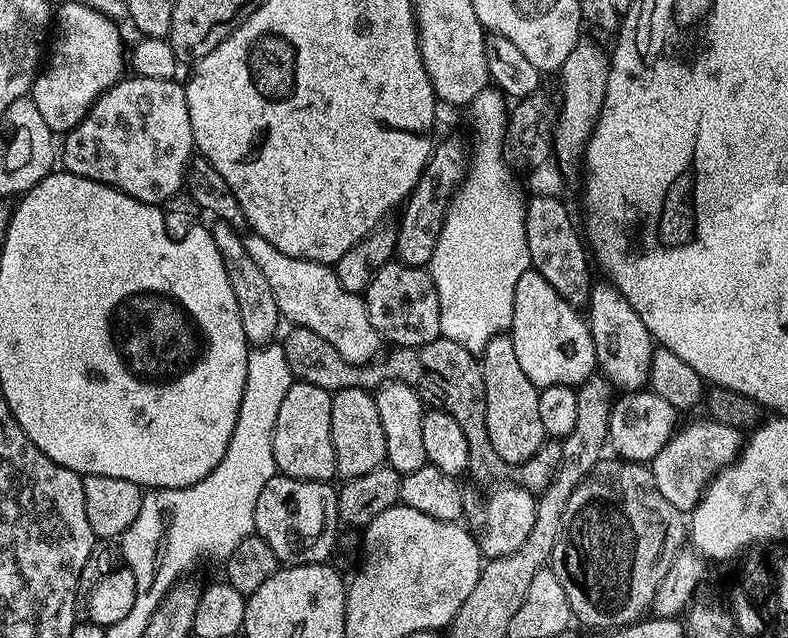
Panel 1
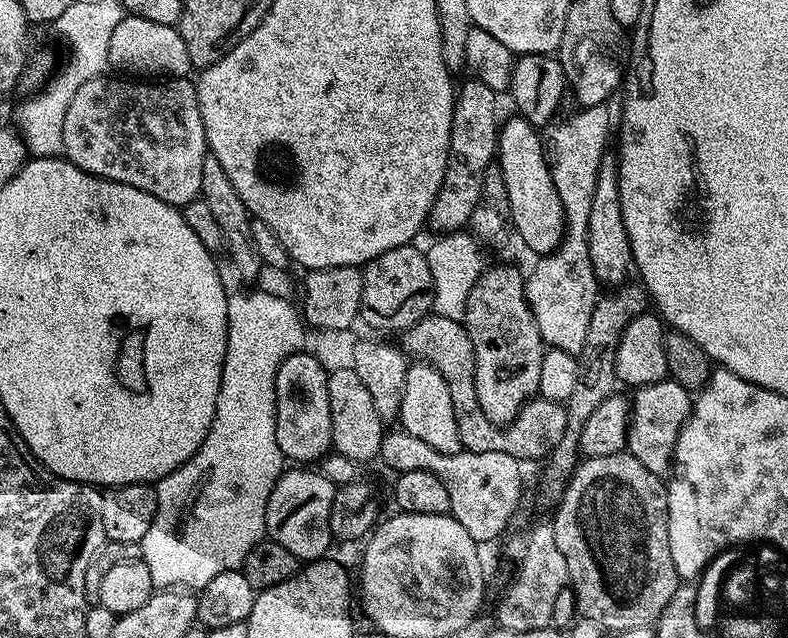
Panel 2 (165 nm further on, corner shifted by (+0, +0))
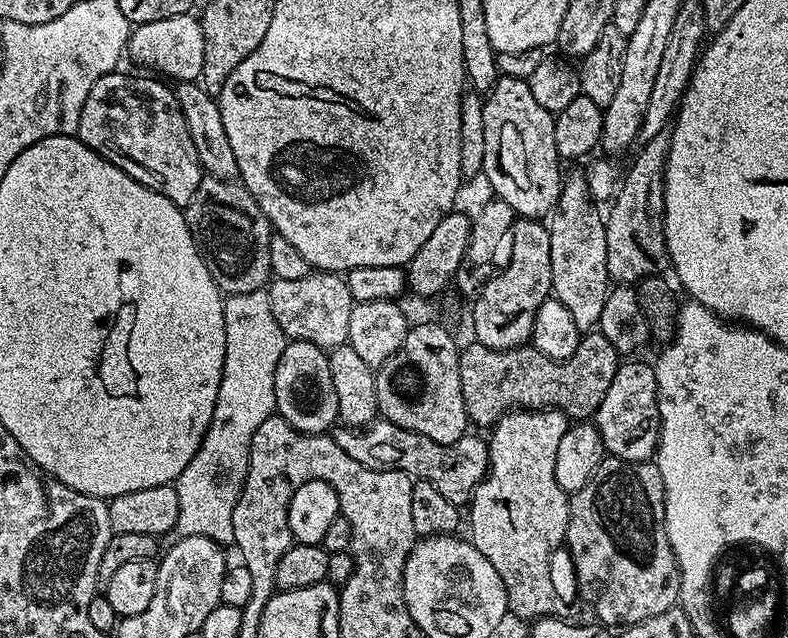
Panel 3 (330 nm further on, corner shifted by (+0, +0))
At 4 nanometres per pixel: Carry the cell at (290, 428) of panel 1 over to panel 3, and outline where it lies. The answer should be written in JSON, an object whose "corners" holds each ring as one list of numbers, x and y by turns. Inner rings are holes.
{"corners":[[294,340,288,343,282,350,282,358,278,358,278,370,274,370,274,398,276,412,290,422,294,430,327,433,340,419,338,394,334,394,334,378,330,378,328,352,314,346,314,342]]}

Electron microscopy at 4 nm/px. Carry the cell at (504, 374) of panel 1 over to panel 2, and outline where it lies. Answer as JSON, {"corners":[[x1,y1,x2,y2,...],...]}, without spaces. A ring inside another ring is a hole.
{"corners":[[500,264,497,268,489,267,474,282,470,290,470,298,466,298,466,306,462,323,470,334,470,342,474,346,476,369,474,370,474,386,478,394,478,406,490,422,498,425,510,424,512,419,524,409,524,405,538,393,538,378,542,371,542,358,546,351,544,339,538,334,538,326,534,322,534,314,528,305,523,271,511,268,508,264]]}

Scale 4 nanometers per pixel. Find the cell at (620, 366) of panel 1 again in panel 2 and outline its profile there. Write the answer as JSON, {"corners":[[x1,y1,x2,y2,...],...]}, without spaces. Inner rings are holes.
{"corners":[[605,154,602,158,602,166,598,170,598,190,594,190,594,202,590,209,590,226,588,227,590,262,594,266,597,280,604,286,623,285,629,279,628,271,631,273,634,268,630,238,626,234,626,222,622,222,619,181,620,169,617,157]]}

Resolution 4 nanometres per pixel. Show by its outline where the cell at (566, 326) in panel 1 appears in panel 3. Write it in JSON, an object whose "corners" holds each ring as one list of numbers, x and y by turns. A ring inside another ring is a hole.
{"corners":[[583,171,572,172,563,177,560,197,550,219,547,221,550,234,550,274,552,275,551,295,566,310,581,333,587,334,599,325,602,306,610,291,606,270,606,230,604,216,596,208,588,193,588,177]]}

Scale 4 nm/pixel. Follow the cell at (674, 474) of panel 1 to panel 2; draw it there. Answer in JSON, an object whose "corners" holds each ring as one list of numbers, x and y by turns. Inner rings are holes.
{"corners":[[671,378,642,386,631,393,626,450,631,456,638,458,638,462,642,462,642,466,646,466,650,474,661,478,669,475,680,431,688,421,688,415,692,413,692,406,690,393]]}

